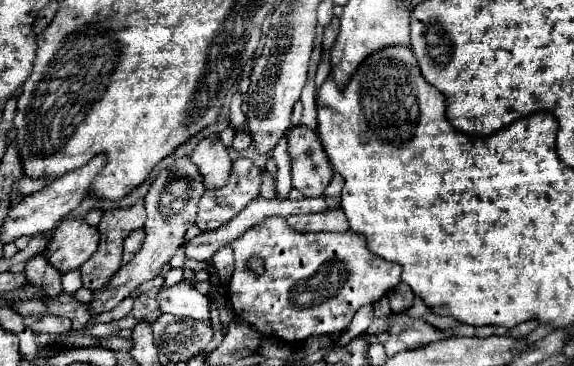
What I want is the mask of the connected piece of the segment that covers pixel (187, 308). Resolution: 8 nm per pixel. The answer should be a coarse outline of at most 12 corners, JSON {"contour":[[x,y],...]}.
{"contour":[[181,280],[157,294],[159,310],[209,320],[209,296]]}

